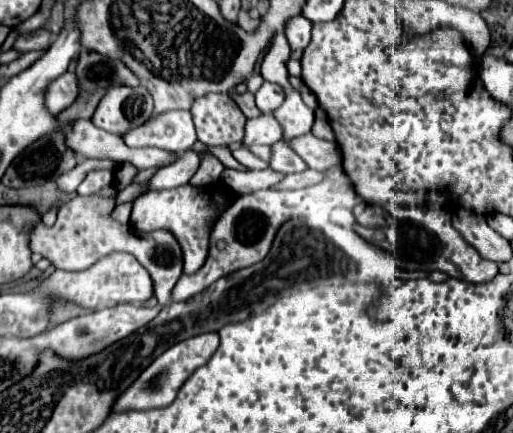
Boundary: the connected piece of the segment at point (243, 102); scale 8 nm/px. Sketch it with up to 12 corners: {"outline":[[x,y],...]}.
{"outline":[[252,93],[234,95],[240,111],[246,119],[258,117],[260,109],[256,107]]}

